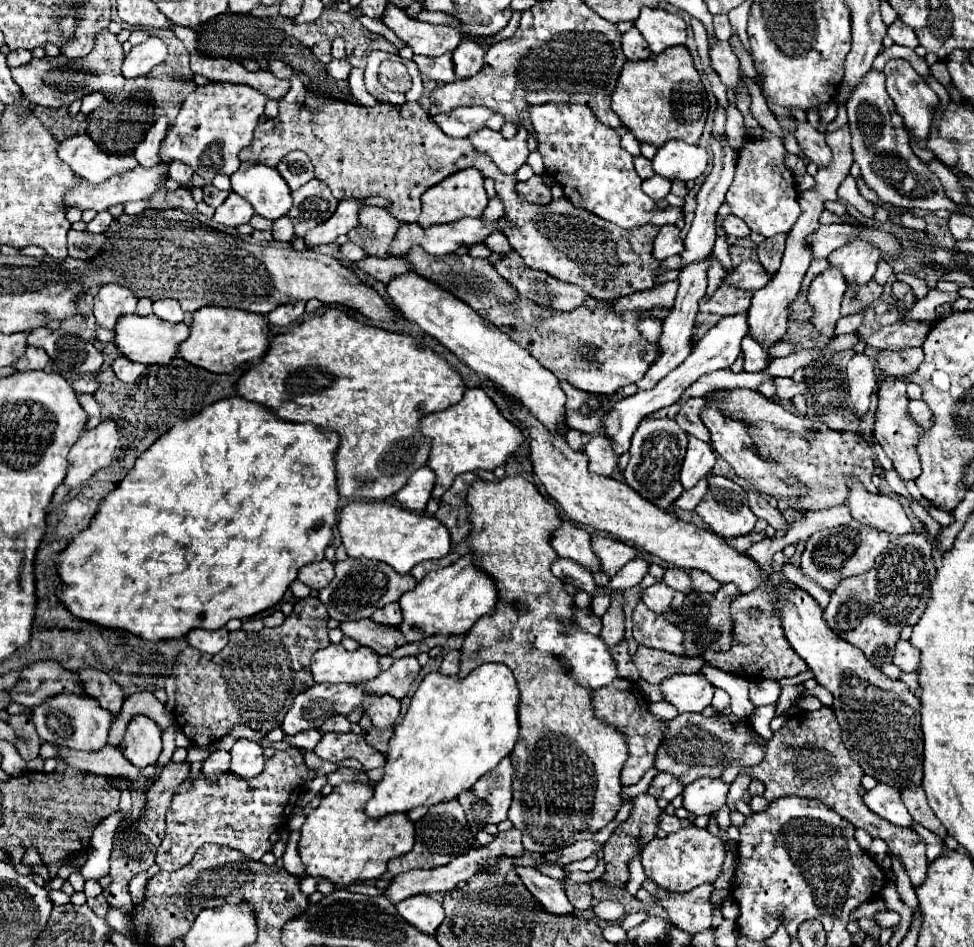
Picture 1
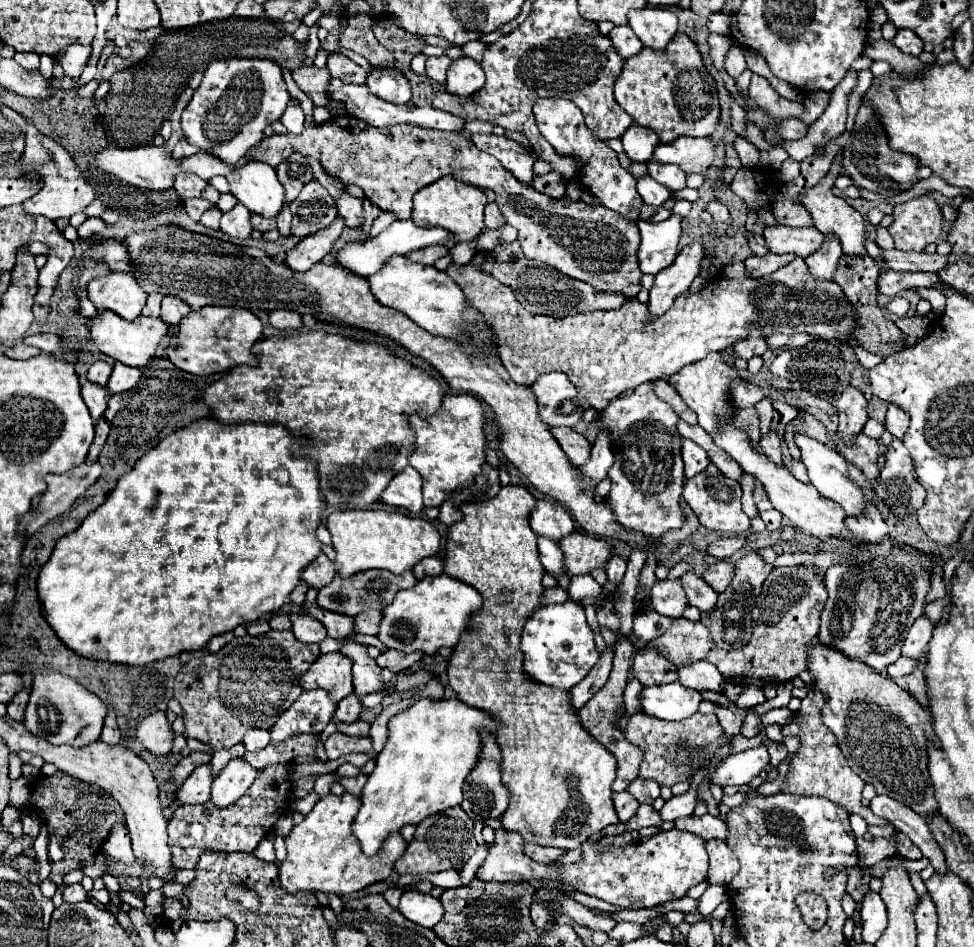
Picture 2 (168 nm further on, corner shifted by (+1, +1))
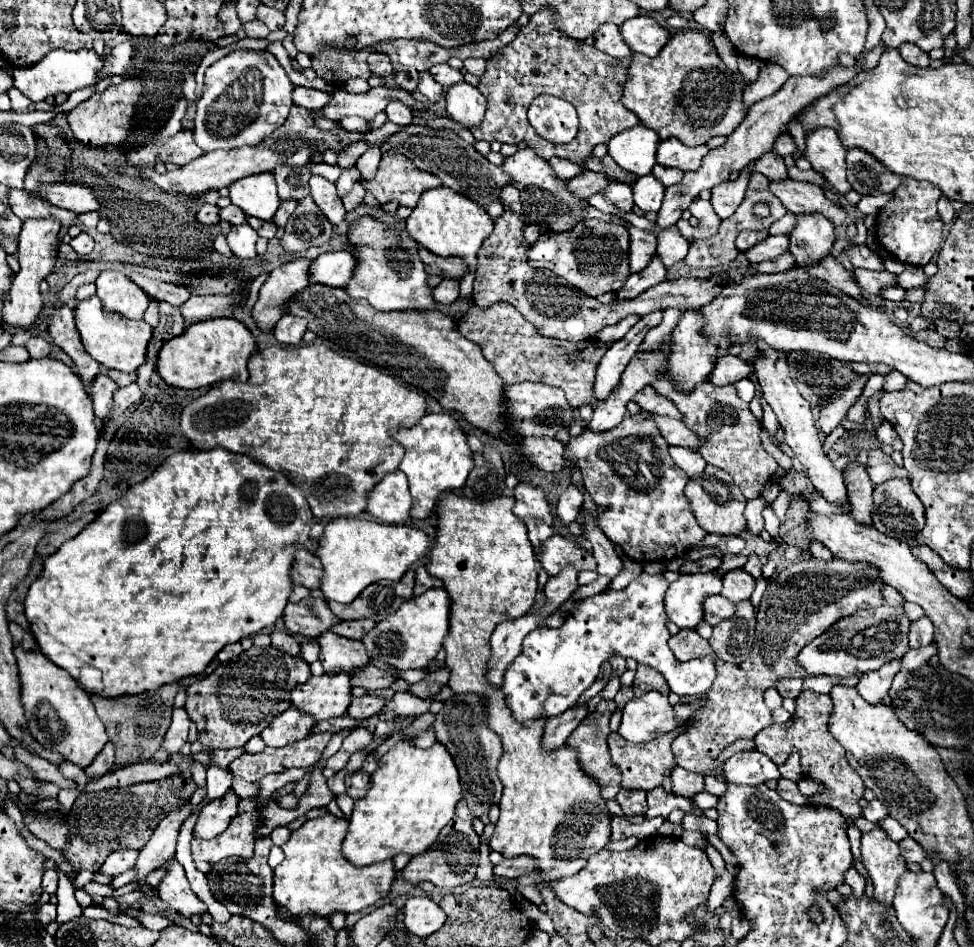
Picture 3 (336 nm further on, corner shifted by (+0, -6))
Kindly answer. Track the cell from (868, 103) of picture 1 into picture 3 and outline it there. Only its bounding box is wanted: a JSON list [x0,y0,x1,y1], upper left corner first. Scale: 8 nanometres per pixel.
[847,148,903,196]

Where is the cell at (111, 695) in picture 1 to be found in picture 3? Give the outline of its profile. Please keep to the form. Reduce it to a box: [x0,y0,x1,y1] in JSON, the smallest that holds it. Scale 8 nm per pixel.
[85,744,115,776]

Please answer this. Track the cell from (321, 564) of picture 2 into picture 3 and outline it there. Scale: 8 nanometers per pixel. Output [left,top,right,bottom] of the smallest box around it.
[291,548,323,590]

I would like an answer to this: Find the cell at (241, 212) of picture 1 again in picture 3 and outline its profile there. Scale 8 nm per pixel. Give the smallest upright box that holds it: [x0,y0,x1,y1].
[227,224,257,258]

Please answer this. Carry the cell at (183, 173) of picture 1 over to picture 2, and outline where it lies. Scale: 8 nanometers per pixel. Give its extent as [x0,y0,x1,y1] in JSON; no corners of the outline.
[174,137,196,159]

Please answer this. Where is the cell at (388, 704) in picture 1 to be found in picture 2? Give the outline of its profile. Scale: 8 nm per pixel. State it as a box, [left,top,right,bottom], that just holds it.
[340,639,384,695]

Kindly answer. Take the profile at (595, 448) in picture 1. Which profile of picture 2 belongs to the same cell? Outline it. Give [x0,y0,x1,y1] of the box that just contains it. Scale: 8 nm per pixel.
[552,427,590,467]

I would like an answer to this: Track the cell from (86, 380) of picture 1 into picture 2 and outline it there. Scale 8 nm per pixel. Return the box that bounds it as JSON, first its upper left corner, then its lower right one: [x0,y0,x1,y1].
[88,361,114,387]

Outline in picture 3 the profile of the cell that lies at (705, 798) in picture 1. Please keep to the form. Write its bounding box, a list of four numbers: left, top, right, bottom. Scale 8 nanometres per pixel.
[723,750,781,786]

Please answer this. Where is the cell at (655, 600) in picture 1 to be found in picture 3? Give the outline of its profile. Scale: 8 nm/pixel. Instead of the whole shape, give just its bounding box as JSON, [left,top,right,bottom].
[665,574,721,628]

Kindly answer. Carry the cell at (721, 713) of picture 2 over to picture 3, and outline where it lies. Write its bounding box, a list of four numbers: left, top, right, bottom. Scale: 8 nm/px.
[671,768,705,798]

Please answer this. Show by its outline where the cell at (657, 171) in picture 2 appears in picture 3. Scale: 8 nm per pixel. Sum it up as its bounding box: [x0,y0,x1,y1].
[651,164,683,186]

